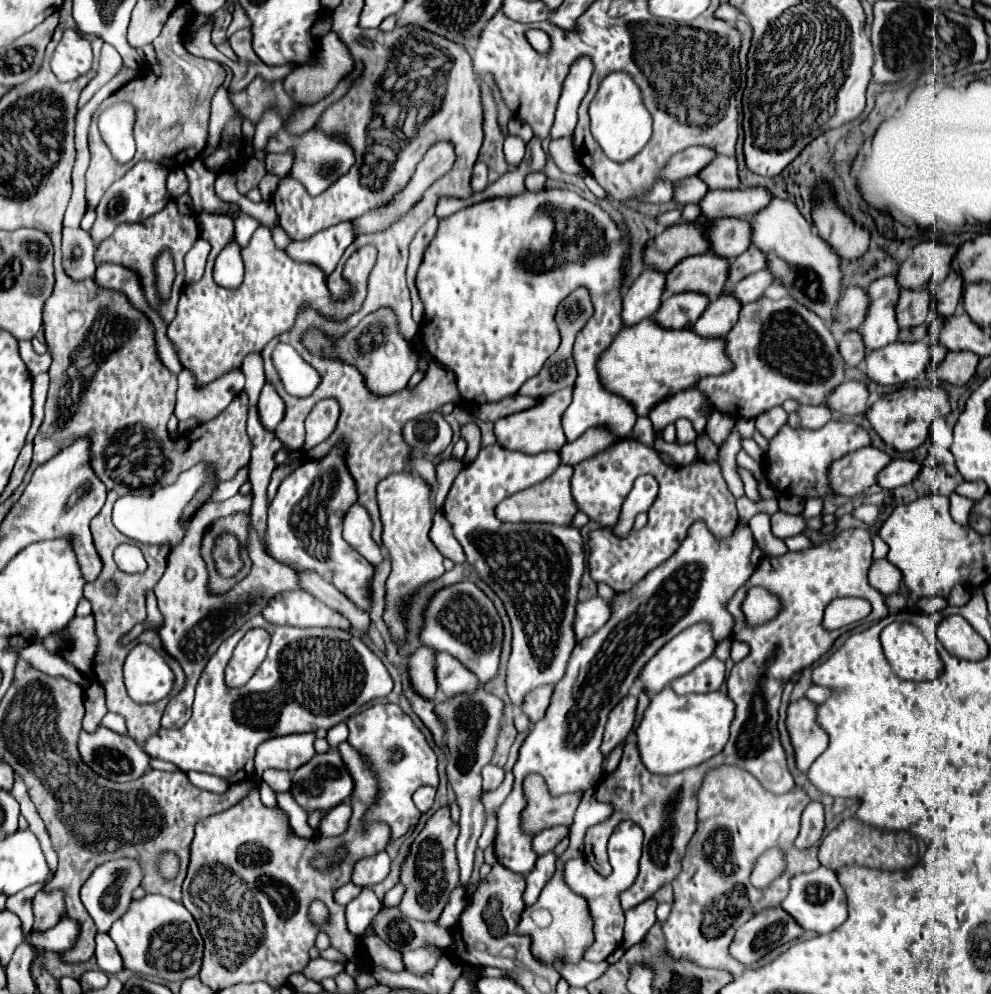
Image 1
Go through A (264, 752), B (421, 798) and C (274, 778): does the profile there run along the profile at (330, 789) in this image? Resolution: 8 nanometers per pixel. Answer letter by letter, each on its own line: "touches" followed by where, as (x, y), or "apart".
A: touches (303, 764)
B: apart
C: touches (291, 781)

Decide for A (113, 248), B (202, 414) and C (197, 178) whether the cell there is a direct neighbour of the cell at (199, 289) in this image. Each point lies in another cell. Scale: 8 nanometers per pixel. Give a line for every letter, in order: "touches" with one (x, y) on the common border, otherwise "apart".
A: touches (198, 225)
B: touches (208, 383)
C: touches (215, 213)

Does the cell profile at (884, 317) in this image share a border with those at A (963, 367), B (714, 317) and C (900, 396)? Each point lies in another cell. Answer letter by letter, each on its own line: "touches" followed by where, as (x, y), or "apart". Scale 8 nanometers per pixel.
A: apart
B: apart
C: apart

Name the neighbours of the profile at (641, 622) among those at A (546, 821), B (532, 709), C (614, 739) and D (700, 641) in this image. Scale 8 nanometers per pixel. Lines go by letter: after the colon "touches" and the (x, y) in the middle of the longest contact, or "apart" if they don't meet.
A: touches (549, 795)
B: touches (547, 706)
C: touches (605, 724)
D: touches (676, 635)

